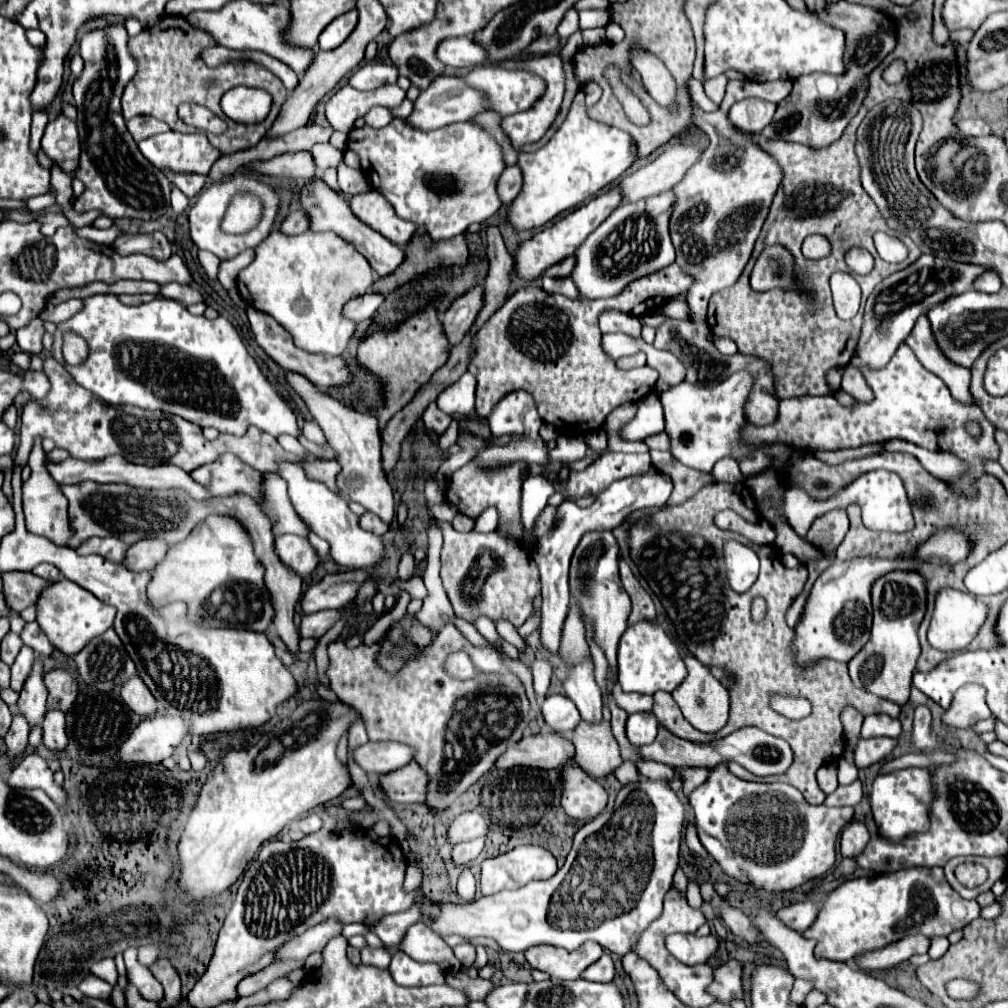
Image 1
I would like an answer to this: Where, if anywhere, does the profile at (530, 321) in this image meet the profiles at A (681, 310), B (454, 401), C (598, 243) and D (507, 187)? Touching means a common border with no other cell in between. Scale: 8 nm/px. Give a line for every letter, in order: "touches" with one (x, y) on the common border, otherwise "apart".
A: touches (669, 299)
B: touches (475, 390)
C: touches (627, 285)
D: apart

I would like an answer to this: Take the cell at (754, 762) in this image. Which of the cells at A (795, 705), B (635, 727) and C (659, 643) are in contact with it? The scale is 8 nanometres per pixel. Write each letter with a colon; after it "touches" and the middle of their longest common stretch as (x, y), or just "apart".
A: apart
B: touches (654, 739)
C: apart

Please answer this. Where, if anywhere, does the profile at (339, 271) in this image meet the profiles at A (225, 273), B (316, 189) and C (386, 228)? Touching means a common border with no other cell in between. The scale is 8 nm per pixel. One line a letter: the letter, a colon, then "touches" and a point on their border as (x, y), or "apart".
A: touches (244, 267)
B: touches (350, 245)
C: apart

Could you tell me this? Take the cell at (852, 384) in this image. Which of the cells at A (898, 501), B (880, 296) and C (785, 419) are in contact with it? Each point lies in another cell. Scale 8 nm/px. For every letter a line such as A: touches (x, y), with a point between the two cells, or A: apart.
A: apart
B: touches (854, 367)
C: touches (868, 387)

